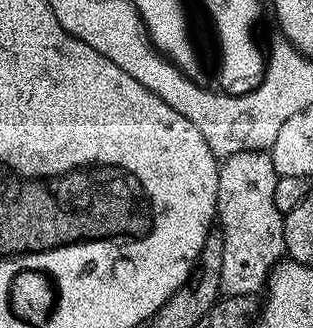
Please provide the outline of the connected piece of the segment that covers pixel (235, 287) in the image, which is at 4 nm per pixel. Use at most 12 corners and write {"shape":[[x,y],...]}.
{"shape":[[268,150],[224,156],[221,290],[251,295],[285,255]]}

